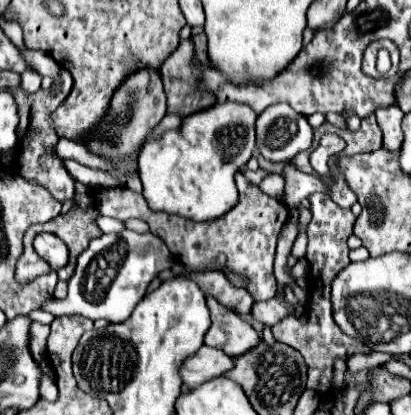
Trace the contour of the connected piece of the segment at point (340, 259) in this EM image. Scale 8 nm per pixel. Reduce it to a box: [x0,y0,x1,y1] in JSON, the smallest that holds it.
[272,193,370,397]

